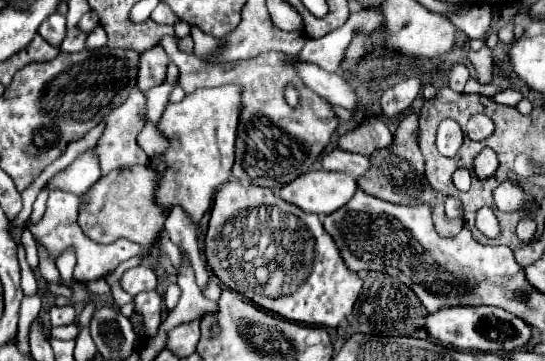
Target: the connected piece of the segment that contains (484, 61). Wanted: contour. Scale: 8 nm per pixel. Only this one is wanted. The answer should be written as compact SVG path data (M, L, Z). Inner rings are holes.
M481 49L481 51L469 51L467 59L473 63L473 67L477 69L479 77L483 79L481 83L489 83L489 73L491 73L491 57L489 57L489 49Z

